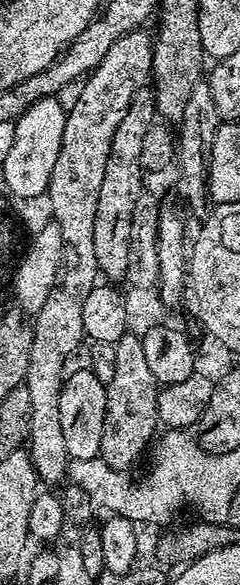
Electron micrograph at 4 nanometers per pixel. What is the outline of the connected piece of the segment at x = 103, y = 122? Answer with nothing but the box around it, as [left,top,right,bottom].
[24,28,154,484]

